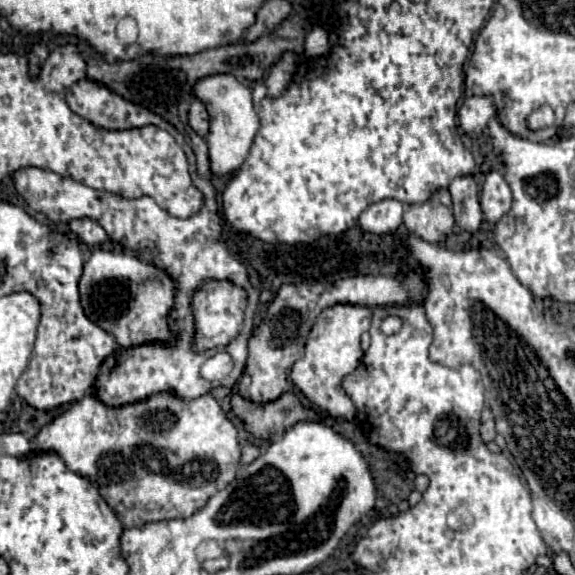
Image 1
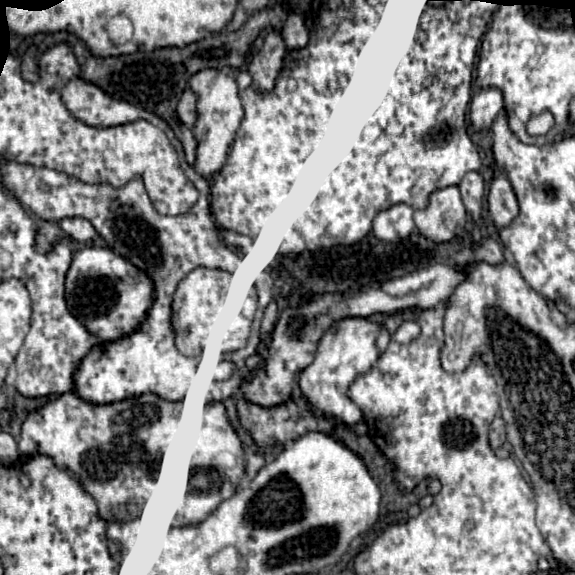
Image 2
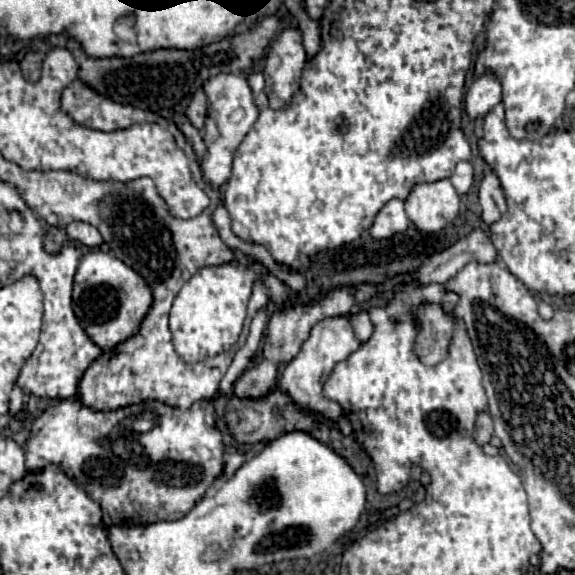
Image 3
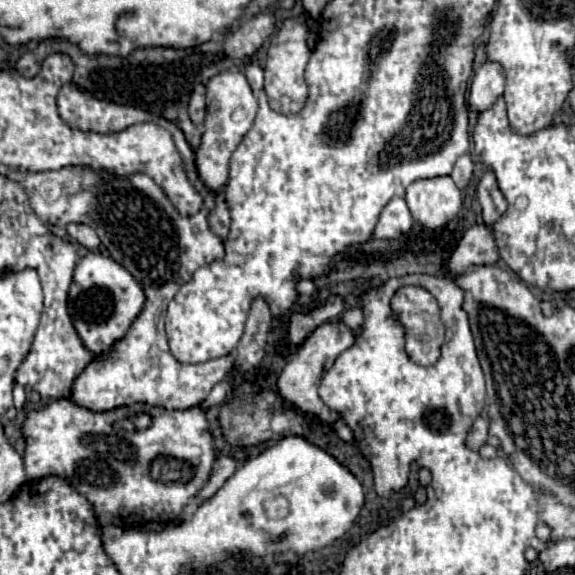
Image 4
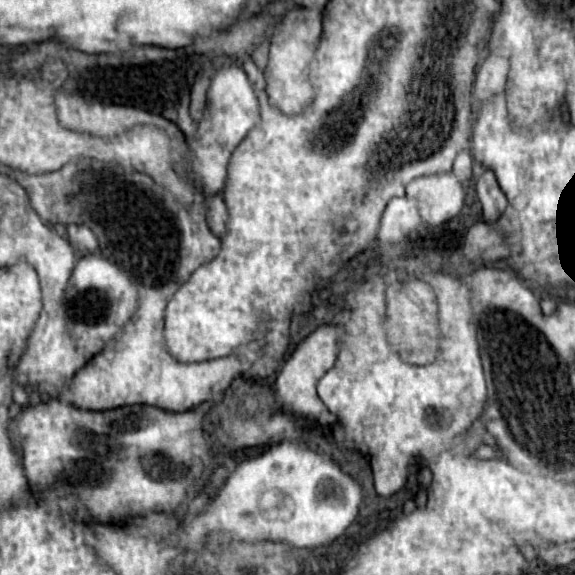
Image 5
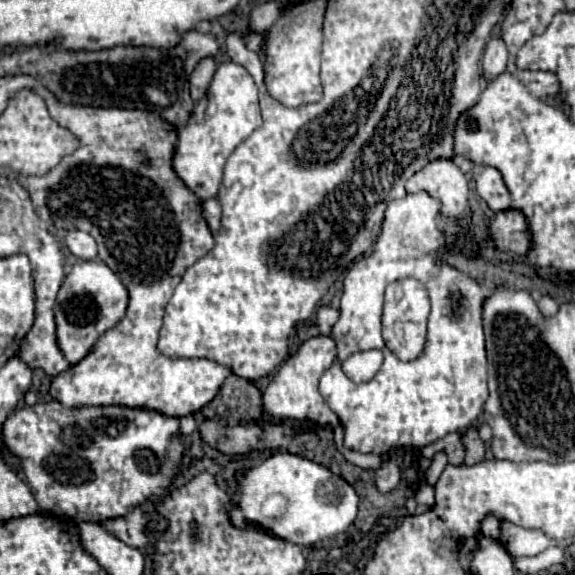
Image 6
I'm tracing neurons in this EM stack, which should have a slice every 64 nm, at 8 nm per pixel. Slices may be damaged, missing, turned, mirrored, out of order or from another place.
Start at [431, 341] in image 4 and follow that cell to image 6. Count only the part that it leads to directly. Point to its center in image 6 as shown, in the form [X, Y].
[406, 307]

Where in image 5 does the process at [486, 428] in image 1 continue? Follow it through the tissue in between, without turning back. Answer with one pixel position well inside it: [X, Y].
[474, 437]

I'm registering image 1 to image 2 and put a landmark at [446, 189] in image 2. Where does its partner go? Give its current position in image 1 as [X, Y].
[437, 185]

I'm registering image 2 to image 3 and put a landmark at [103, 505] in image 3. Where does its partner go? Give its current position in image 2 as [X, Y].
[95, 501]

